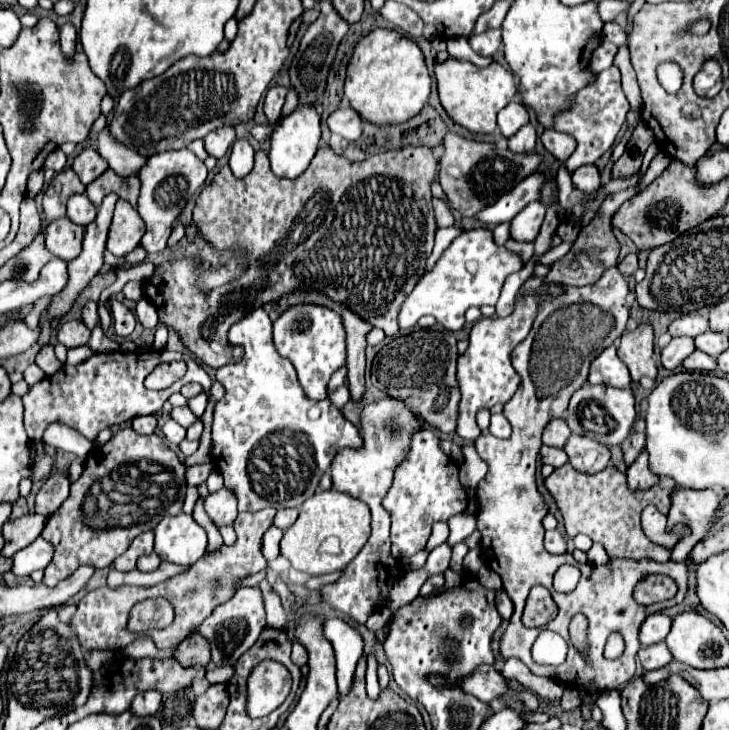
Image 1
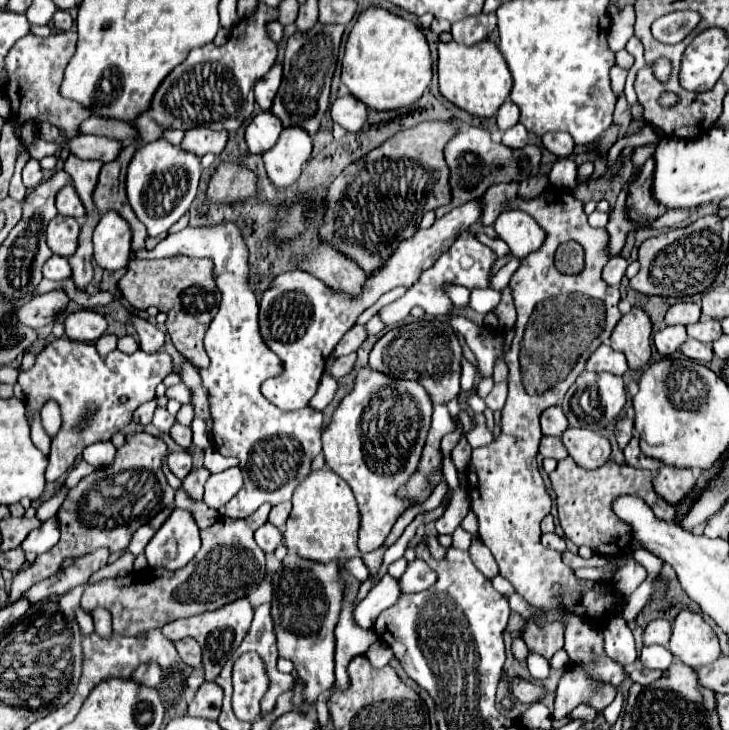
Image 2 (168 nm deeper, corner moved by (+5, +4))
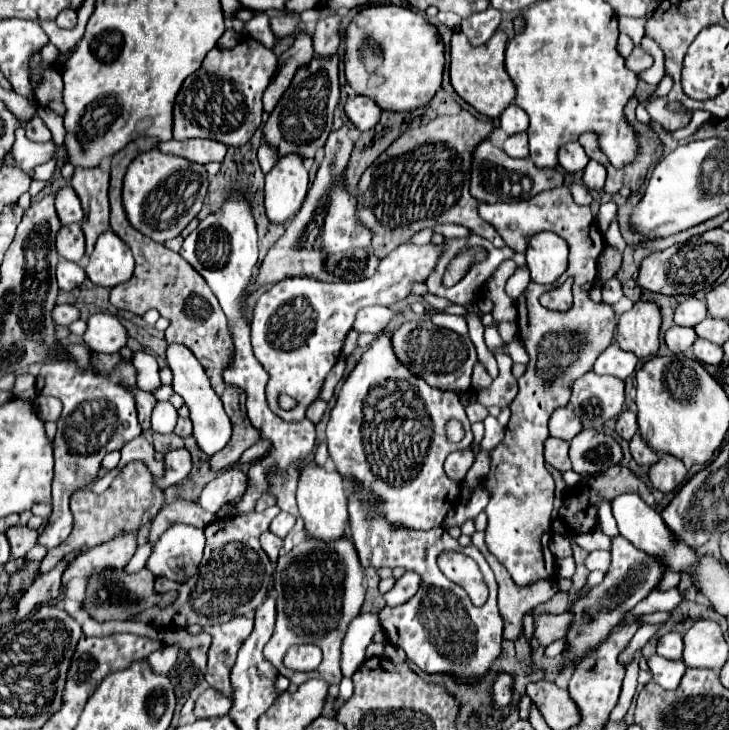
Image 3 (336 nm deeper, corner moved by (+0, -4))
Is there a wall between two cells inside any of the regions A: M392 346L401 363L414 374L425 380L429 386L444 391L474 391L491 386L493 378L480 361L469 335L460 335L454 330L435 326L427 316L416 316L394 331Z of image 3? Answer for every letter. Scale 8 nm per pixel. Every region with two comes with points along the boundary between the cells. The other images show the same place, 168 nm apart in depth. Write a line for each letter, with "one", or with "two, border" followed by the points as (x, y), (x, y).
A: two, border (478, 361), (472, 369), (471, 387)

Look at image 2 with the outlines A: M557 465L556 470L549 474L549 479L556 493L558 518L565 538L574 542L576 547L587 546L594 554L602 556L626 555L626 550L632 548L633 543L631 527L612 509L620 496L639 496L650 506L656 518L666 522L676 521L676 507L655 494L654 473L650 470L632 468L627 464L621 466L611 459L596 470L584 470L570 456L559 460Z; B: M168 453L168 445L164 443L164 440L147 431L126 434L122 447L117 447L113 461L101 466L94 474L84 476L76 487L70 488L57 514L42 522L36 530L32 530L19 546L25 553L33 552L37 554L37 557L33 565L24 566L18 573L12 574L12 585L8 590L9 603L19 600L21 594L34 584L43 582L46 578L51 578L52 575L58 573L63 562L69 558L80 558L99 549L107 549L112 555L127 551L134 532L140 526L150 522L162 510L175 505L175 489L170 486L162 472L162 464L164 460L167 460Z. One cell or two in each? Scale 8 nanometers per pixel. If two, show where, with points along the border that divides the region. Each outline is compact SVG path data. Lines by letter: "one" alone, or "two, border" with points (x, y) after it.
A: one
B: two, border (55, 515), (60, 534), (58, 540), (52, 547), (37, 556)

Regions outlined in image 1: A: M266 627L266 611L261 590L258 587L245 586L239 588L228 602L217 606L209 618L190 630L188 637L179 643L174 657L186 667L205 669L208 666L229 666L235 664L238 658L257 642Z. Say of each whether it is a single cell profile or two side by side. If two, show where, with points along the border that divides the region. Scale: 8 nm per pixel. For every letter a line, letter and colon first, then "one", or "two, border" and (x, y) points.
A: two, border (188, 637), (197, 633), (208, 643), (209, 662), (211, 665)

